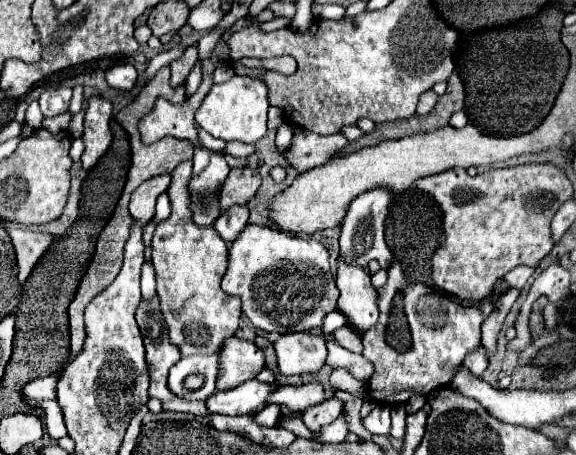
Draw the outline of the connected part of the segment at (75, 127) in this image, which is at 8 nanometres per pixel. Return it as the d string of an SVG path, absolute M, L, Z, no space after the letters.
M84 111L76 113L76 115L74 115L72 119L70 119L70 125L68 125L68 131L70 131L70 135L72 135L74 139L82 137L82 121L84 121Z

